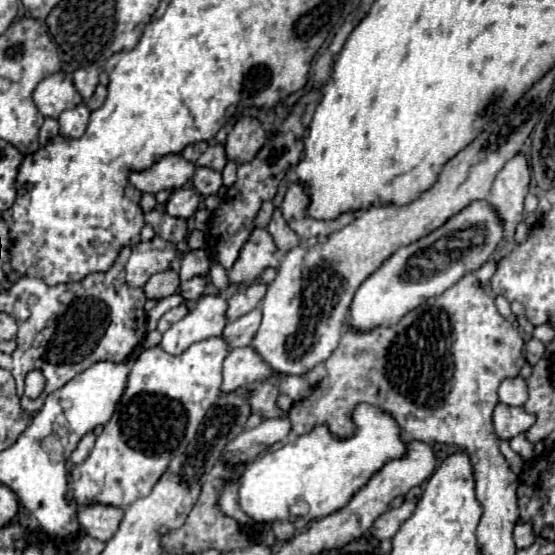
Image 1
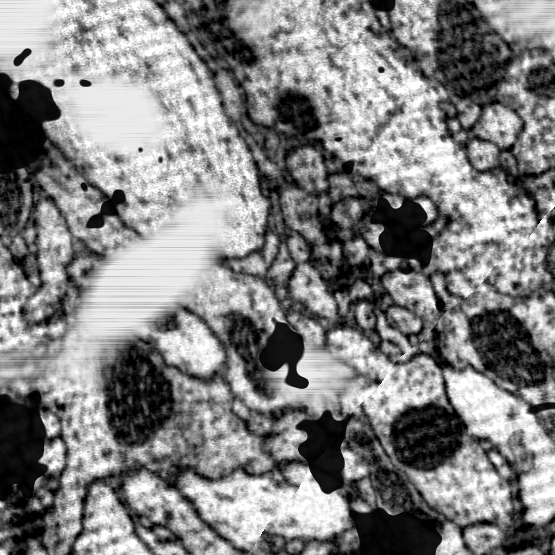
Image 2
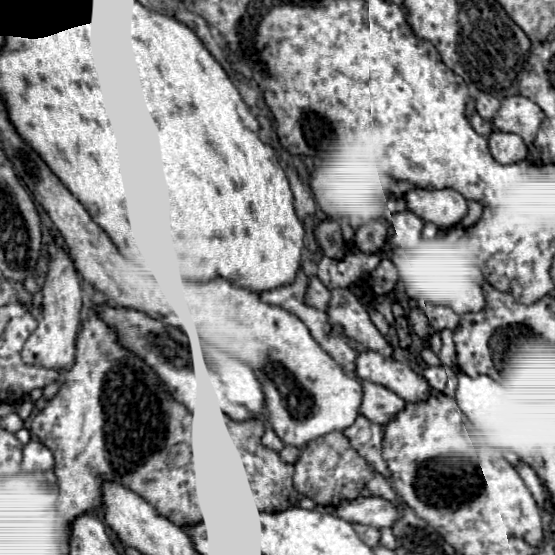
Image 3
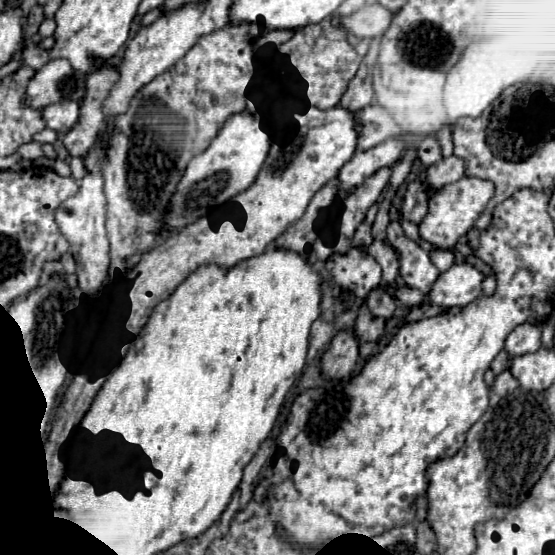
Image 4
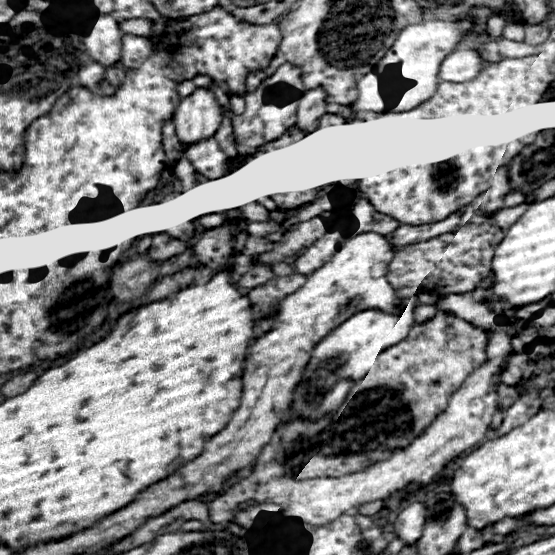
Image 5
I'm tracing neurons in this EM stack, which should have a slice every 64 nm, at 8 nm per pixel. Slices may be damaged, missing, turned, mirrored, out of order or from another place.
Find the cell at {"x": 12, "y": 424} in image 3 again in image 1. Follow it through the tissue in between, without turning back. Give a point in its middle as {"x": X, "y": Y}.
{"x": 534, "y": 350}

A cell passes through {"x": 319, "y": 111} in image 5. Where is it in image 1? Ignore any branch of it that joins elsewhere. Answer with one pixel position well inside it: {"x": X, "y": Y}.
{"x": 162, "y": 284}

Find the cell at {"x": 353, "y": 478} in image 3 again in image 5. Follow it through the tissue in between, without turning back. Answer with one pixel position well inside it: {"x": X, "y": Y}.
{"x": 450, "y": 257}

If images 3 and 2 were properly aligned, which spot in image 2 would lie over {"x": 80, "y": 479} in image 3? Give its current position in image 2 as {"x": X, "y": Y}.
{"x": 86, "y": 442}

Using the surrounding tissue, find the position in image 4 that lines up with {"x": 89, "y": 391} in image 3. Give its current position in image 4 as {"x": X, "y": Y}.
{"x": 115, "y": 172}

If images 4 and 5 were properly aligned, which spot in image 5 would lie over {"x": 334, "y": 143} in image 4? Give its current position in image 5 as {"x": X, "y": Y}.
{"x": 353, "y": 265}

